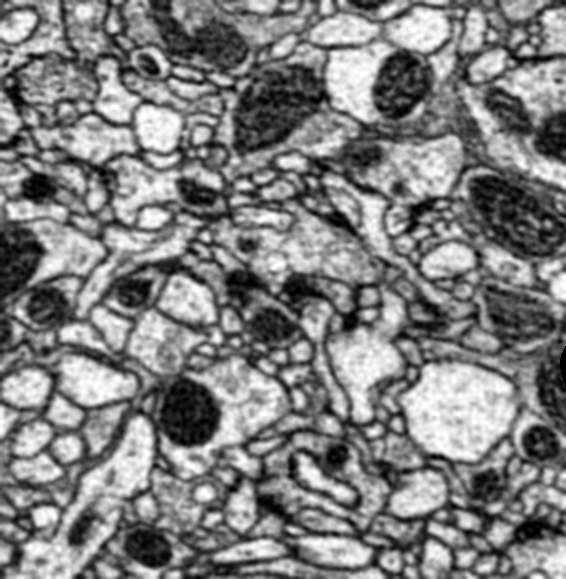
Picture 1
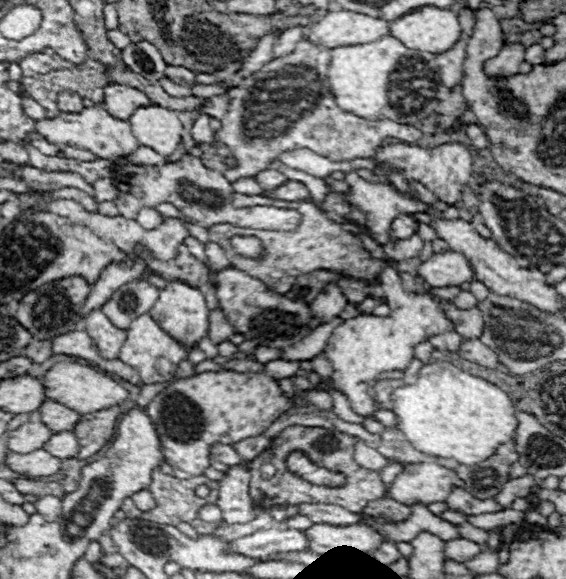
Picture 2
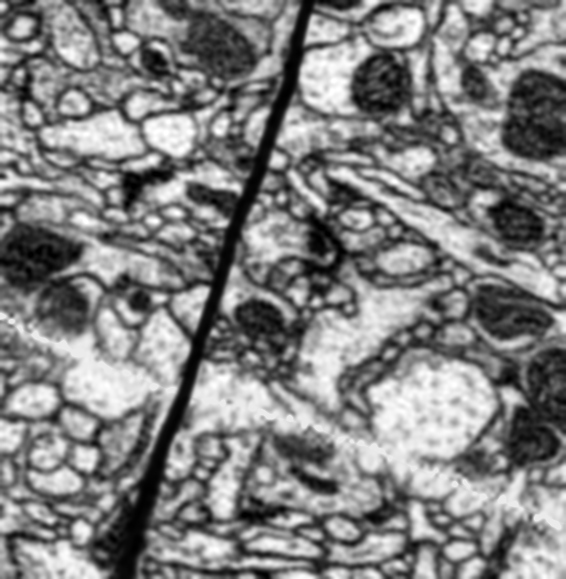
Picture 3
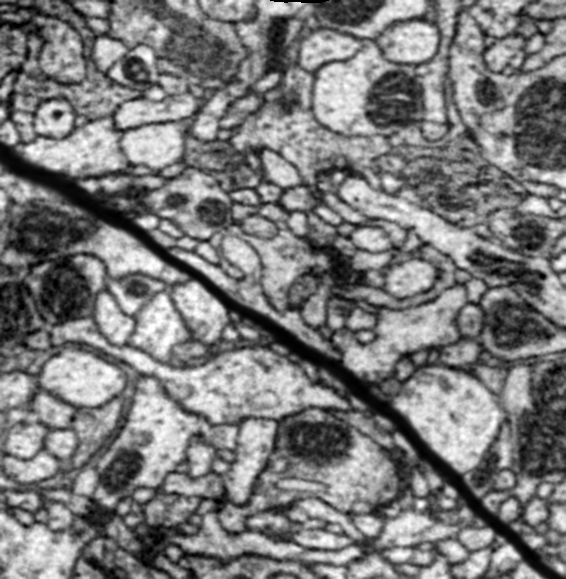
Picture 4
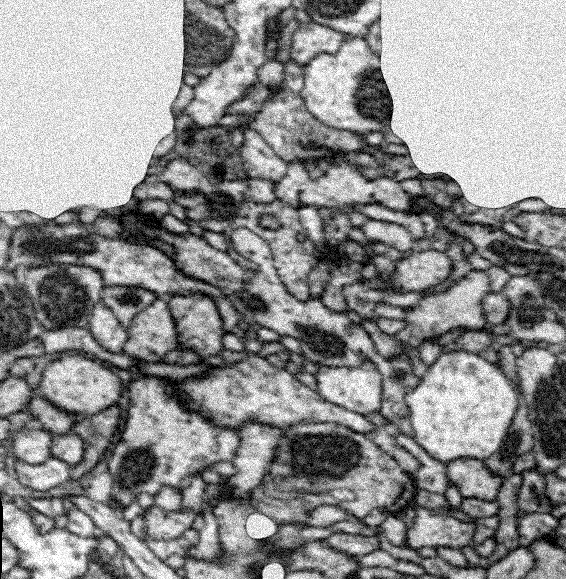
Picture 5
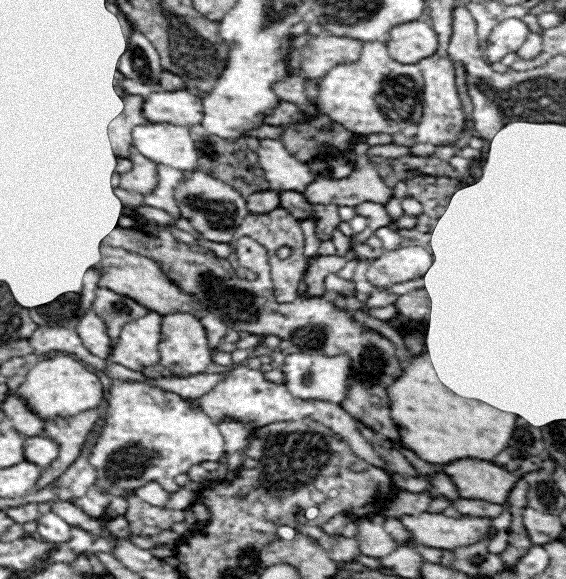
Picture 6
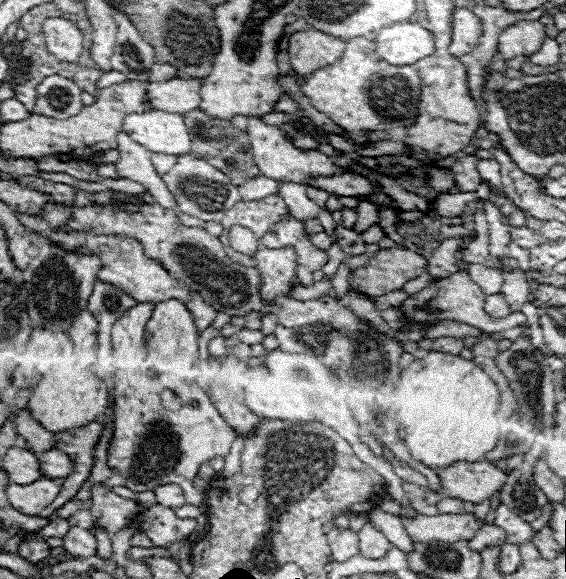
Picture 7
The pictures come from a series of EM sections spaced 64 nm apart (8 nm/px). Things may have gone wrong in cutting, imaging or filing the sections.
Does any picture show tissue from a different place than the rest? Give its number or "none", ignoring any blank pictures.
none

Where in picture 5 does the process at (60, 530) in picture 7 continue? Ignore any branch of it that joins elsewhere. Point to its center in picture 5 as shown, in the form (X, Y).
(53, 507)

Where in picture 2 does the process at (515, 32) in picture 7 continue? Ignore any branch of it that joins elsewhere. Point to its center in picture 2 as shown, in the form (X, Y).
(507, 64)

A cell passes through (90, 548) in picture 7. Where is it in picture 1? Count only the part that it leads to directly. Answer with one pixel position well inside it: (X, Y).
(44, 517)

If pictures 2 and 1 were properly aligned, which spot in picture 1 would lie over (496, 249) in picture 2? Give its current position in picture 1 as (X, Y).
(493, 239)

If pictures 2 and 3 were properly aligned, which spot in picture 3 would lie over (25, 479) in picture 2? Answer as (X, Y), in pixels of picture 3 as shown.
(52, 498)

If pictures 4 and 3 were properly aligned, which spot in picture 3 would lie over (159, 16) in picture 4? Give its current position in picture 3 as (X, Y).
(174, 9)

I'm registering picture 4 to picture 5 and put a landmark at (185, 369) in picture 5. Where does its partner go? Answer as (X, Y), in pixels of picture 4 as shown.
(188, 364)

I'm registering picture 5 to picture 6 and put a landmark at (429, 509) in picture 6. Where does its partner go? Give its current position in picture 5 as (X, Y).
(439, 506)

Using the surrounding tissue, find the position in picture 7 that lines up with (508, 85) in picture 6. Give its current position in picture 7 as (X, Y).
(519, 89)

